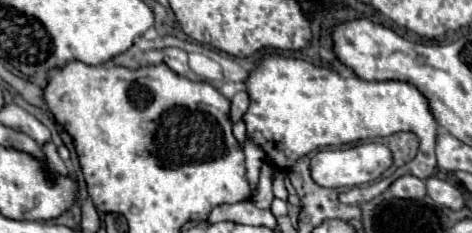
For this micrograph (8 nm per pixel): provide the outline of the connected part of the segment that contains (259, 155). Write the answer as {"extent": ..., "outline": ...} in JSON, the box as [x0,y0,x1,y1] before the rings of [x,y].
{"extent":[244,140,266,190],"outline":[[[246,140],[244,154],[246,154],[246,178],[248,178],[248,184],[250,184],[250,190],[256,190],[258,188],[258,178],[260,178],[260,166],[264,164],[266,156],[260,150],[260,146],[256,146],[250,140]]]}

